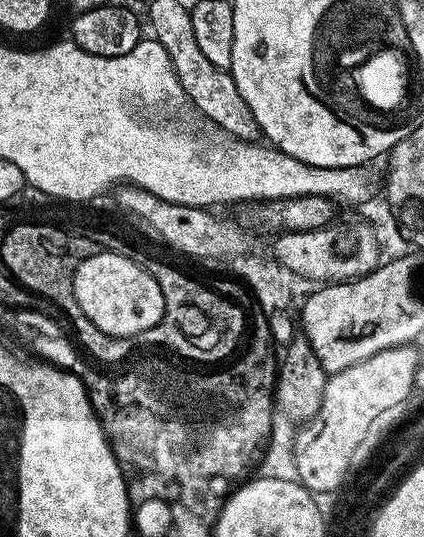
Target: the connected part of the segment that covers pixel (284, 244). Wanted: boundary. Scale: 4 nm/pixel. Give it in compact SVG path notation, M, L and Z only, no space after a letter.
M341 220L317 230L276 235L274 259L293 274L320 285L345 283L367 276L381 264L379 236L363 220Z

